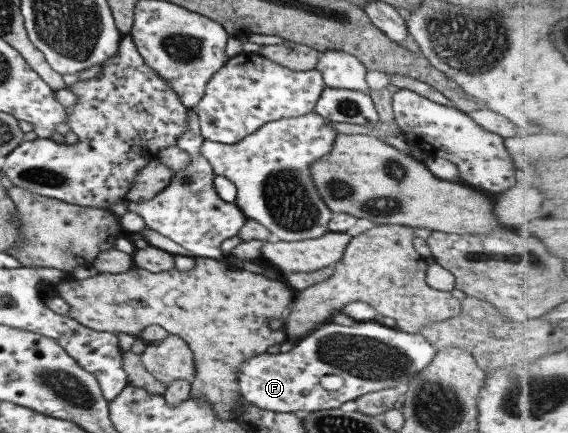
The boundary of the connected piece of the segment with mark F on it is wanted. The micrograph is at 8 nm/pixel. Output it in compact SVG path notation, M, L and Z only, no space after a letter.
M354 321L354 324L351 326L343 326L338 325L337 323L326 322L324 324L320 324L316 326L316 329L312 329L309 334L306 334L299 338L299 343L296 345L292 345L292 348L288 350L286 353L262 353L258 354L244 363L240 363L240 367L238 367L238 373L236 373L236 384L238 384L238 392L240 392L240 396L248 403L264 410L269 410L272 412L289 412L295 414L305 414L306 412L312 412L316 410L328 410L338 408L340 404L343 402L348 402L348 400L356 400L359 396L364 394L368 394L370 392L378 392L378 390L386 389L386 388L396 388L396 386L400 386L400 384L407 384L408 380L412 380L412 376L417 374L423 368L428 366L430 360L432 360L432 356L435 355L435 348L422 336L418 333L407 333L402 332L400 329L396 329L394 327L387 327L381 325L376 321Z

